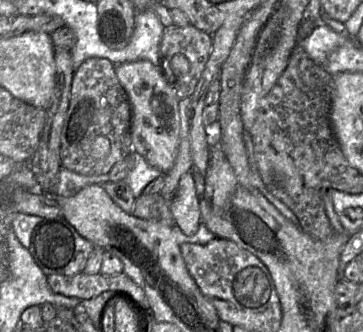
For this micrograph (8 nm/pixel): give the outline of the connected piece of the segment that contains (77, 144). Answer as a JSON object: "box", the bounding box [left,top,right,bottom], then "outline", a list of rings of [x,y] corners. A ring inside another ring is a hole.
{"box":[61,58,132,175],"outline":[[[107,58],[86,59],[73,74],[69,107],[61,131],[61,166],[81,175],[107,174],[112,167],[132,152],[131,107],[128,96],[121,85],[115,65]]]}

